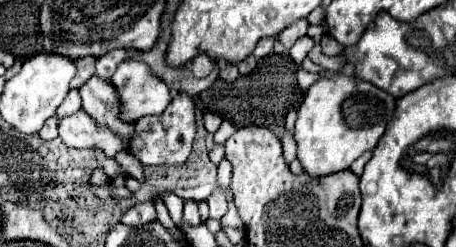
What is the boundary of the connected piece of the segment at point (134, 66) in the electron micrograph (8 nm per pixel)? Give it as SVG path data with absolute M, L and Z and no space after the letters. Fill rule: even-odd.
M124 59L112 75L112 83L116 85L122 101L124 121L138 121L146 115L158 115L172 101L166 81L158 79L146 63L136 59Z

